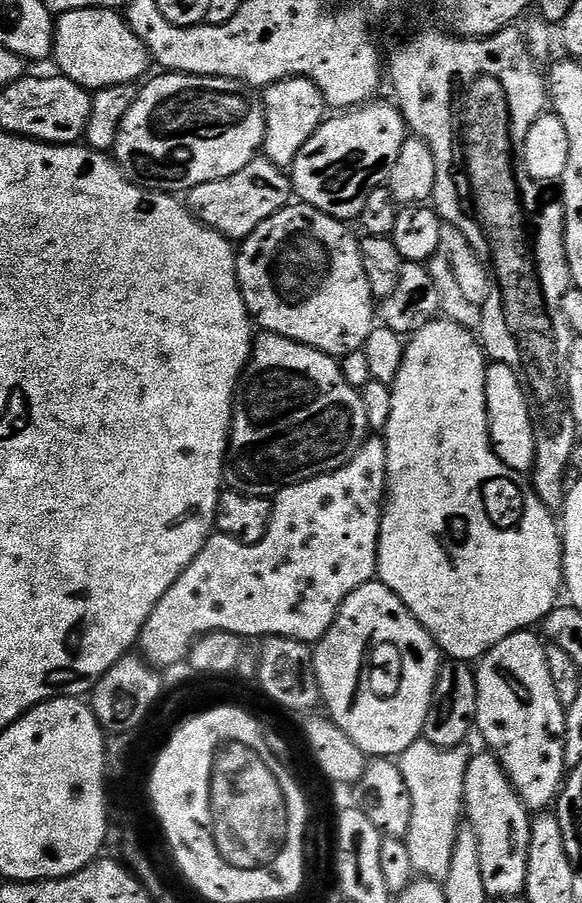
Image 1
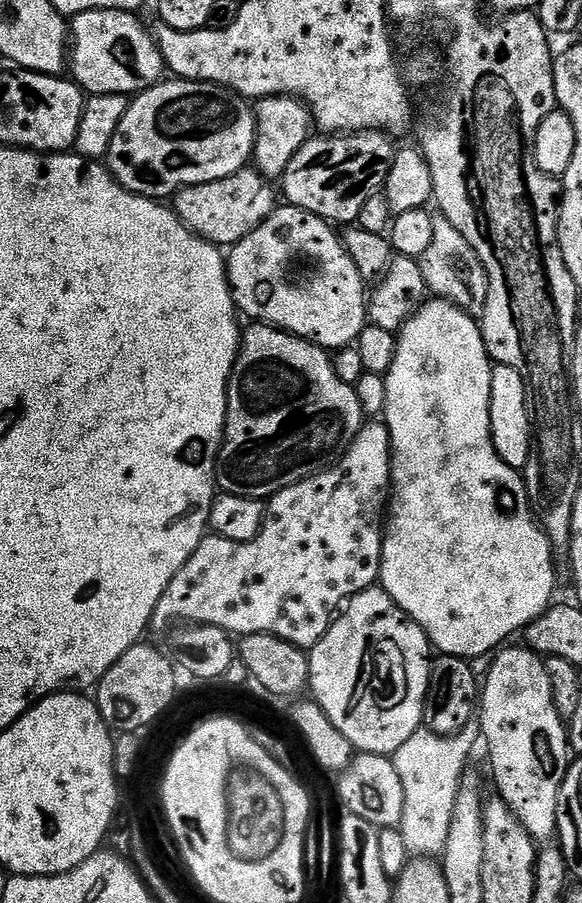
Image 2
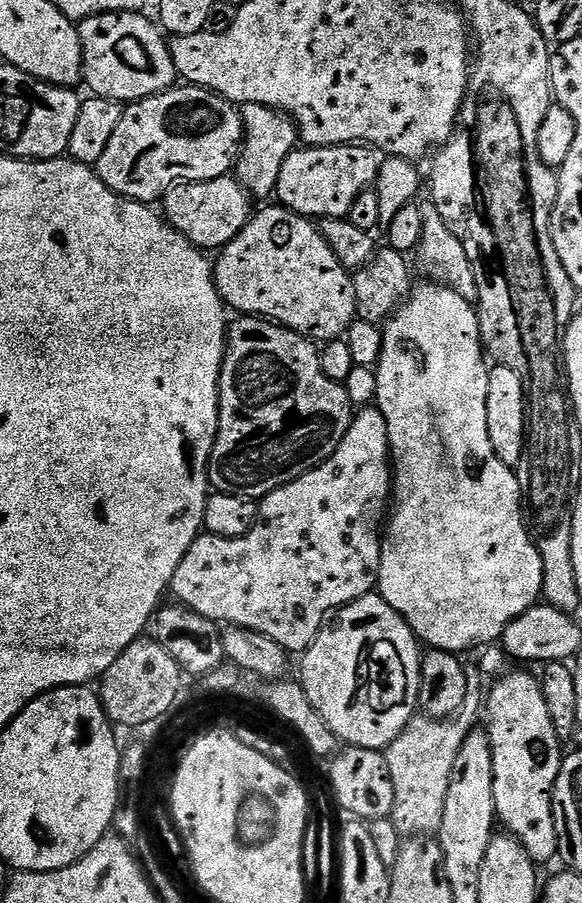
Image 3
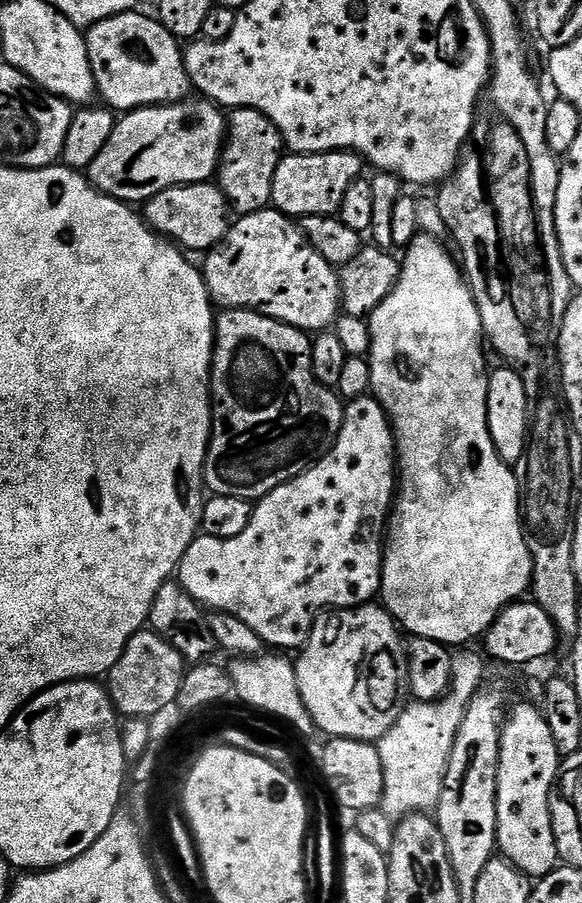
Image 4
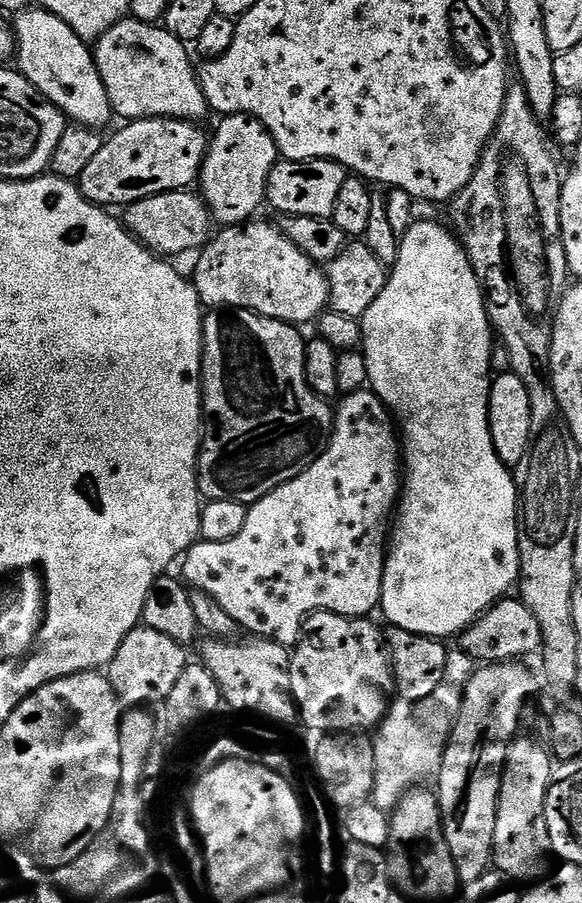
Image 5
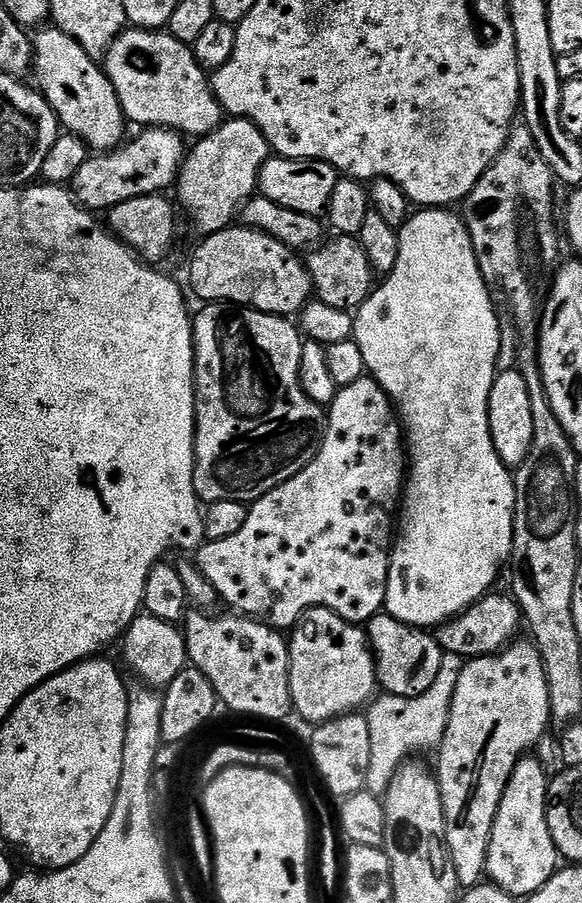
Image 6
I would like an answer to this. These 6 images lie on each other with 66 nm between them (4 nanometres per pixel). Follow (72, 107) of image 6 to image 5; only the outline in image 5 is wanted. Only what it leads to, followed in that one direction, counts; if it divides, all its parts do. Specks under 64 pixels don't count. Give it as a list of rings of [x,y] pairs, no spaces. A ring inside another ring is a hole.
[[[29,6],[20,12],[14,20],[16,33],[15,67],[34,85],[41,94],[50,101],[72,124],[83,124],[93,130],[104,130],[114,120],[112,103],[106,94],[106,86],[102,82],[102,74],[98,74],[98,66],[89,41],[78,38],[62,18],[50,14],[45,8]]]

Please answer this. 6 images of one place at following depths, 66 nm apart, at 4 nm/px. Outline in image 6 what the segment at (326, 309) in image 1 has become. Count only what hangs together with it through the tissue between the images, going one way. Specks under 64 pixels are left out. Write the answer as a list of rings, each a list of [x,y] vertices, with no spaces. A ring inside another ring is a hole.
[[[229,226],[212,236],[203,237],[199,242],[201,244],[197,246],[196,253],[192,256],[192,265],[188,268],[188,280],[192,283],[193,290],[201,296],[201,301],[257,308],[258,311],[268,312],[271,316],[292,318],[313,299],[312,278],[308,275],[305,263],[291,248],[282,246],[282,242],[243,226]]]

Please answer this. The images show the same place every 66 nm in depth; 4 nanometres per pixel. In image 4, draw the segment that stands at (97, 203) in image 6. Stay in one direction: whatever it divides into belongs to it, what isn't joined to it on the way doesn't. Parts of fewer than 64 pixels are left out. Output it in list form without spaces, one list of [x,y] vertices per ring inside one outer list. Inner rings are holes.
[[[185,98],[179,104],[155,104],[153,108],[138,108],[121,115],[114,126],[114,134],[110,134],[110,142],[102,146],[98,158],[94,158],[86,170],[89,182],[102,194],[136,206],[167,188],[211,181],[217,175],[220,153],[224,151],[226,116],[211,100],[192,99]]]

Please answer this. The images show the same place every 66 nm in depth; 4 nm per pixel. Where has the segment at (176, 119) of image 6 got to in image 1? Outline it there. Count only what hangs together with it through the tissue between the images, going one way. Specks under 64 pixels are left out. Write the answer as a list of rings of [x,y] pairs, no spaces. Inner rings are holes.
[[[117,9],[70,10],[59,13],[54,23],[56,36],[52,39],[51,59],[56,60],[60,67],[57,68],[59,75],[65,76],[79,88],[95,90],[115,84],[136,84],[149,75],[148,47],[138,38],[138,34],[134,34],[134,30],[130,30],[128,21]]]

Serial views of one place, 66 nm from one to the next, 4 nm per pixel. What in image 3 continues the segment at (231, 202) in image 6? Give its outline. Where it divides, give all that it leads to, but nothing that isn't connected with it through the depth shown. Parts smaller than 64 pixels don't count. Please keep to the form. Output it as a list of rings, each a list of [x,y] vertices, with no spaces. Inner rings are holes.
[[[264,104],[243,105],[240,117],[244,120],[244,143],[240,145],[240,157],[234,165],[234,176],[249,196],[257,201],[264,200],[275,193],[278,174],[282,174],[282,162],[286,162],[288,155],[298,147],[296,123],[285,112],[277,112]]]

